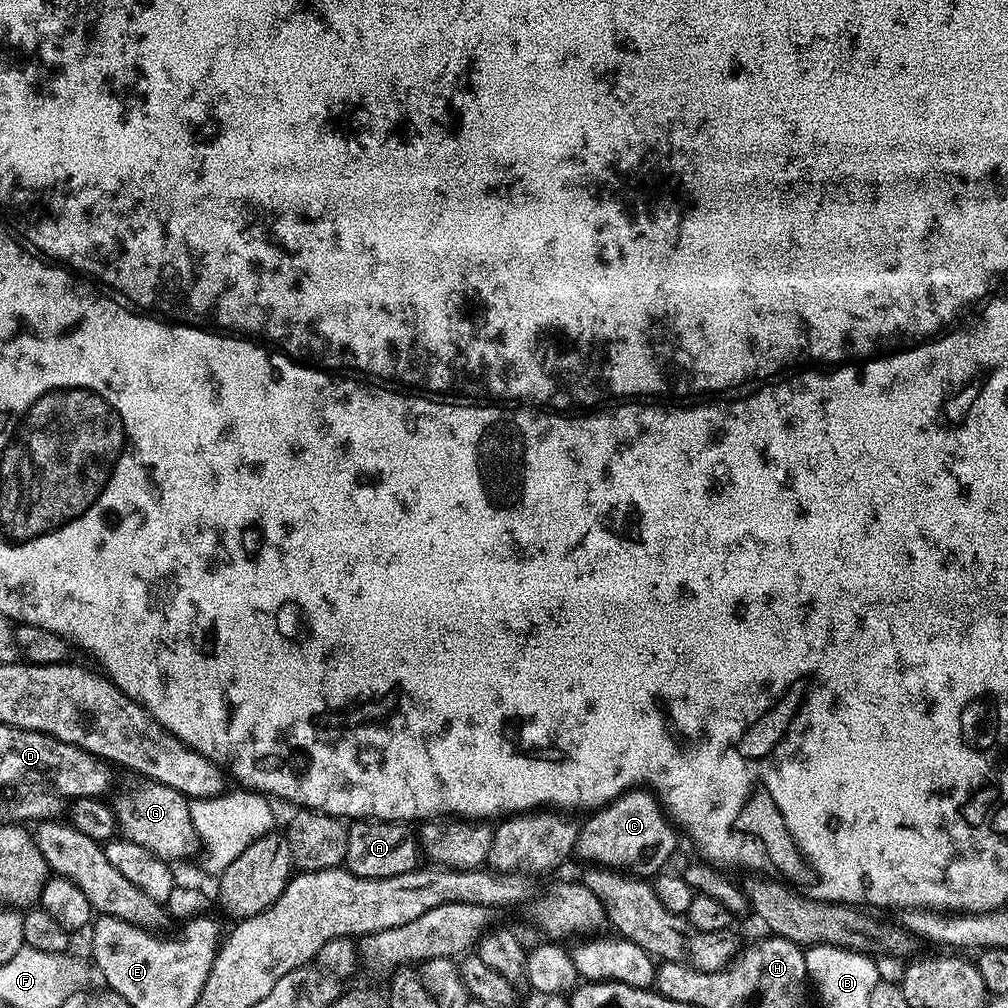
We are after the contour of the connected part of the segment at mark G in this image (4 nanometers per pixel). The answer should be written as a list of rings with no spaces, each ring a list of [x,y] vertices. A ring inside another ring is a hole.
[[[144,782],[141,785],[141,788],[134,789],[129,796],[122,797],[114,804],[119,831],[158,858],[169,862],[182,859],[191,850],[192,842],[194,844],[194,833],[188,814],[189,797],[165,784]]]

